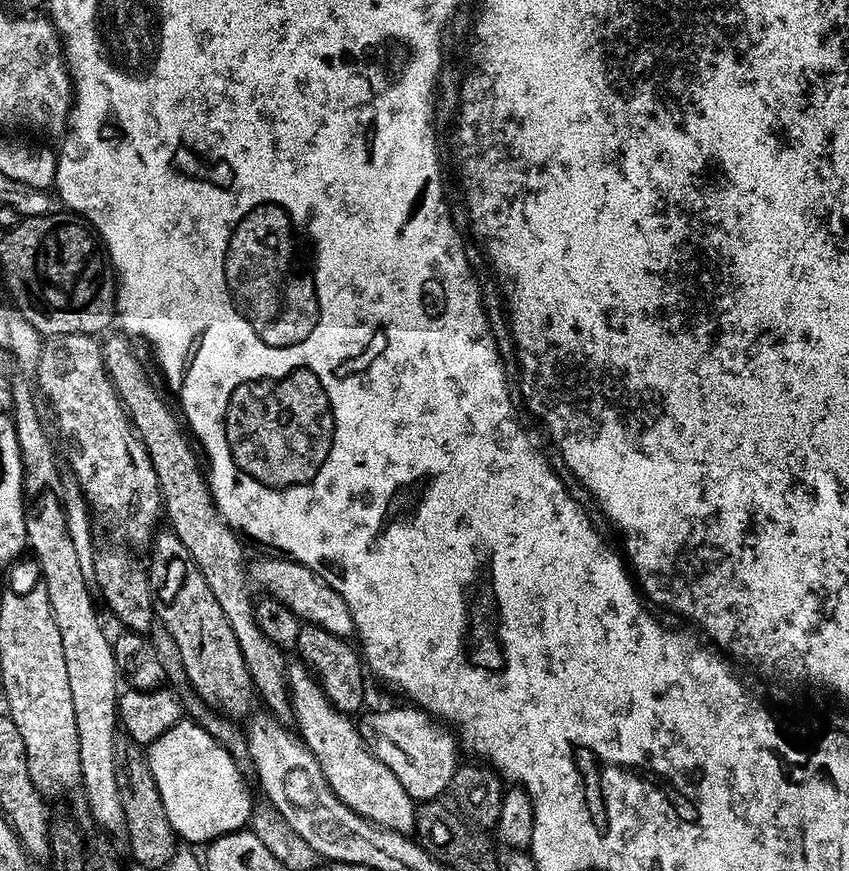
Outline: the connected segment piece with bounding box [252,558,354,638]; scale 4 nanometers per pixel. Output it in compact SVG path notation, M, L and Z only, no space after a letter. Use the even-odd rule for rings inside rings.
M276 558L280 560L256 560L252 564L252 580L261 584L272 598L282 598L282 604L296 616L297 620L307 622L317 628L324 628L338 637L351 635L354 625L348 604L327 587L315 572L291 558Z

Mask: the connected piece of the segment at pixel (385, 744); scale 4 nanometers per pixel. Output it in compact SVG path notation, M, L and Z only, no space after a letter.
M412 704L406 706L365 711L359 717L361 720L357 721L358 732L370 747L372 755L395 774L414 802L439 799L453 780L460 762L456 758L457 739L451 731L441 733L434 727L435 719L424 709Z

